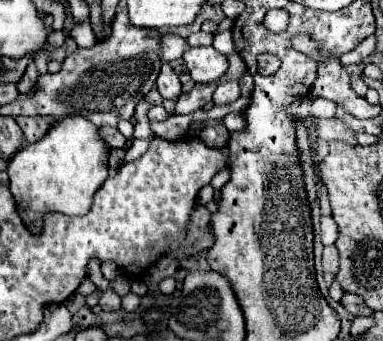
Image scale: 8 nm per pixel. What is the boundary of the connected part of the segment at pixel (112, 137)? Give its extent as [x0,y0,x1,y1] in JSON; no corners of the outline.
[98,127,126,149]

